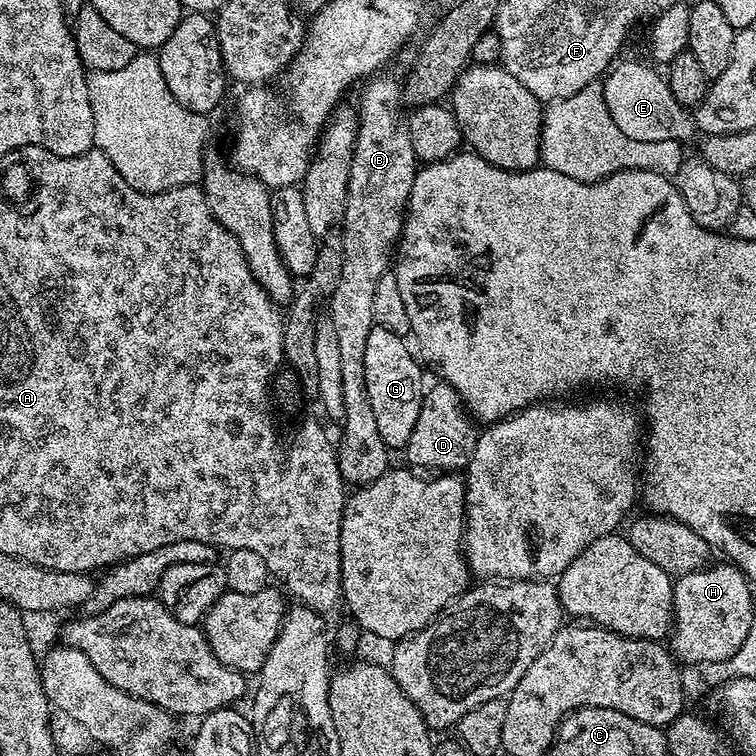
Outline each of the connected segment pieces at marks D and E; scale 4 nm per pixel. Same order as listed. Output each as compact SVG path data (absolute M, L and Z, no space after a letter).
M436 382L425 391L423 402L420 403L414 431L404 449L405 461L409 467L426 472L463 471L473 457L477 435L477 425L468 415L459 394L449 384Z
M634 60L617 61L602 82L607 112L626 138L638 142L674 141L686 144L697 133L693 115L671 93L667 79L653 65Z

